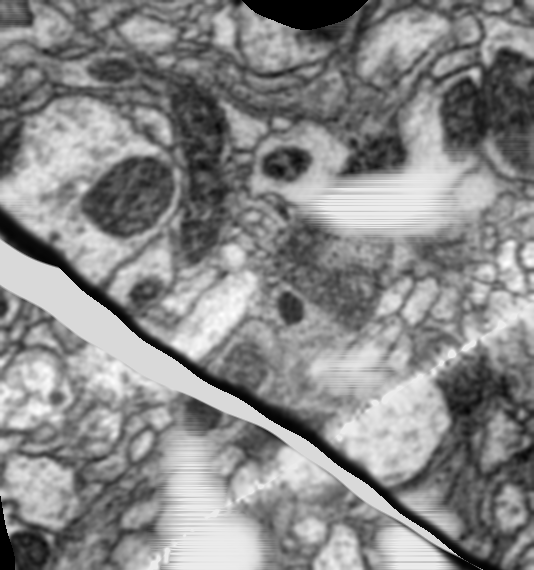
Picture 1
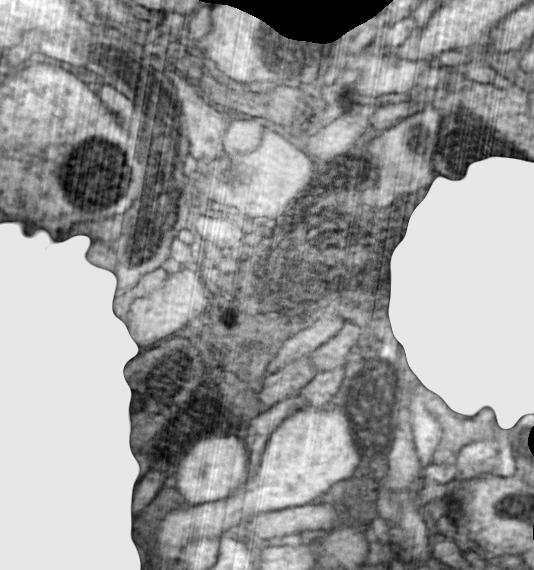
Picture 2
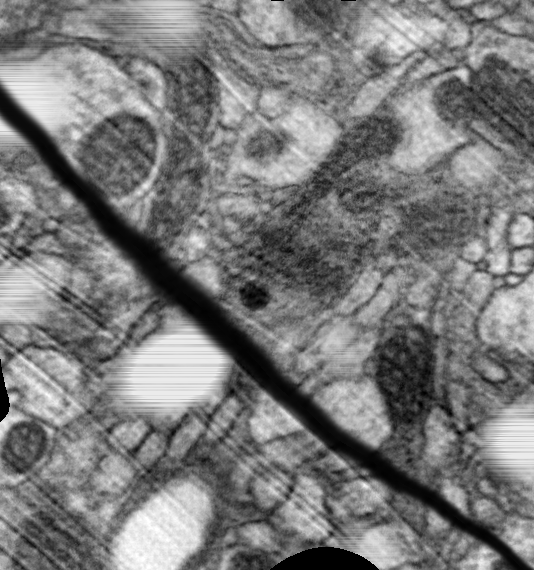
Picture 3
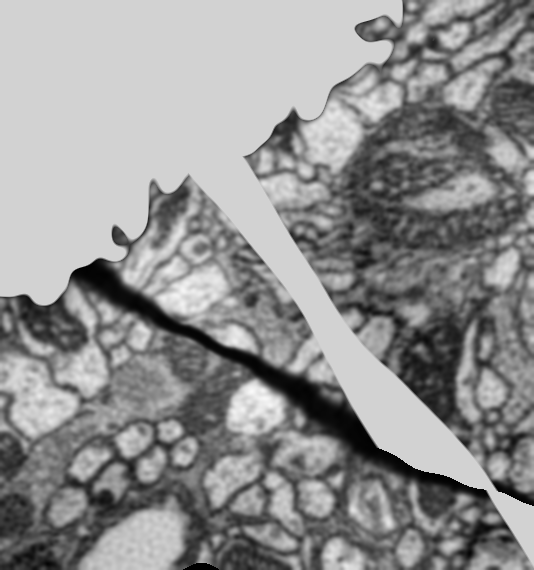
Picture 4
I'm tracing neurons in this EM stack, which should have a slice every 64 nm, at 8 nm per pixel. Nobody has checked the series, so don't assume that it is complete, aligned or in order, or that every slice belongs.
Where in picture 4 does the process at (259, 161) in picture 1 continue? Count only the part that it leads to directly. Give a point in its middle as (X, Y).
(332, 132)

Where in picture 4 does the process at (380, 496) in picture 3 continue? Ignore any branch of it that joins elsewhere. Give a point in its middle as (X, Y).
(315, 499)

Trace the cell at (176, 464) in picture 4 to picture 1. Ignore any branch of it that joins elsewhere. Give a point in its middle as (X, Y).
(247, 476)

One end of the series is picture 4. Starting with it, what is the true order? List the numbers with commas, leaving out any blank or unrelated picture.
4, 2, 3, 1

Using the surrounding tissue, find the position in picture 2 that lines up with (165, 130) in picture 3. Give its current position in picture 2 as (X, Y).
(137, 156)

